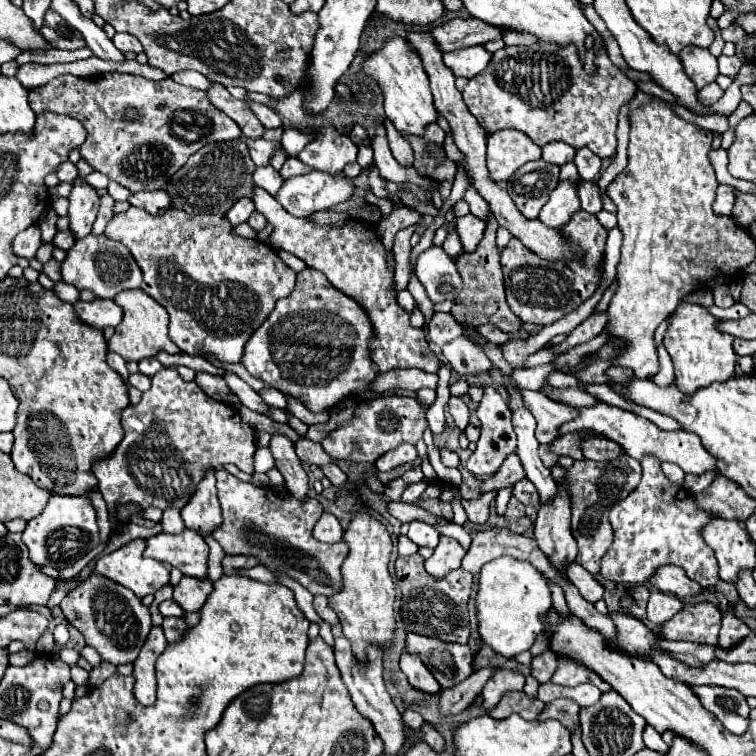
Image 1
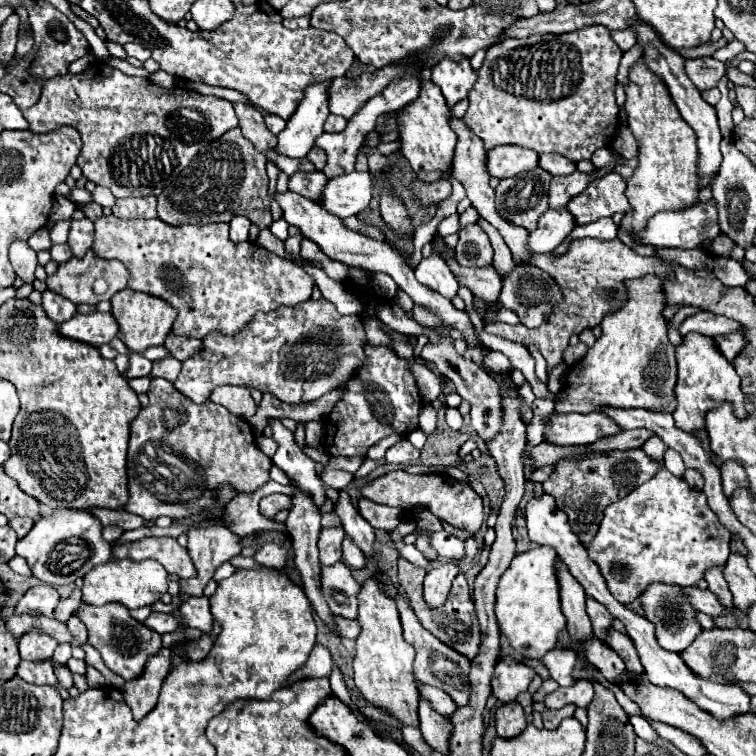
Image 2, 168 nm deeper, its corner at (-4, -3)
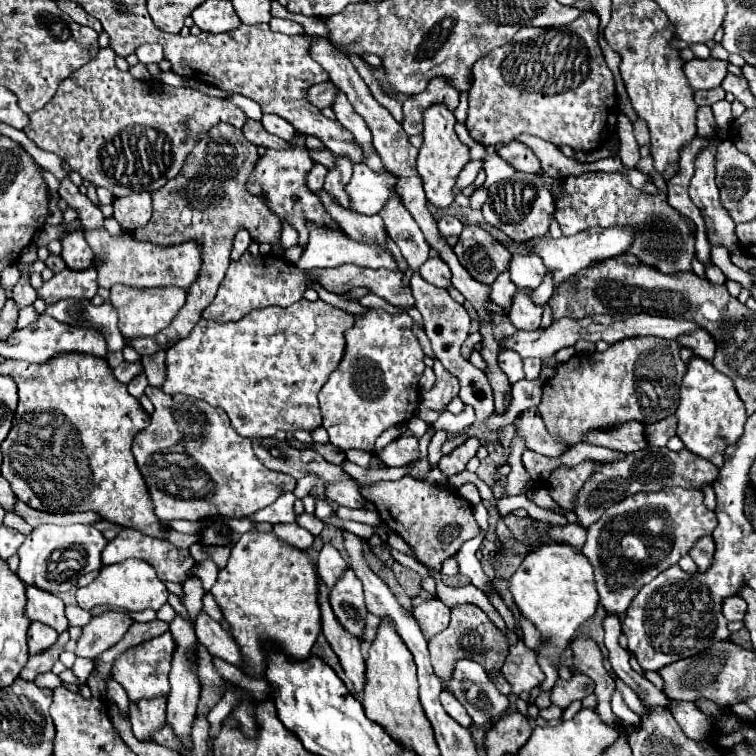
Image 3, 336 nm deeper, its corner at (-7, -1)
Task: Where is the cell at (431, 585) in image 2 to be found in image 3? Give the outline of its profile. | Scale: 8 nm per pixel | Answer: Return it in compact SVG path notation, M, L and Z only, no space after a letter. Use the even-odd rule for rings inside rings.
M437 596L423 600L419 606L415 606L413 614L419 620L427 640L431 640L431 636L435 636L439 630L447 628L449 622L449 606L445 606L445 602Z

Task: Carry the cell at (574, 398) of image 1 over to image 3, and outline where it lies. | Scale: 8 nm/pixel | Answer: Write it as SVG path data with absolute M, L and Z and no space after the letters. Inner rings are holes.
M525 358L523 360L523 372L525 372L527 380L539 378L539 370L541 370L541 360L539 358Z

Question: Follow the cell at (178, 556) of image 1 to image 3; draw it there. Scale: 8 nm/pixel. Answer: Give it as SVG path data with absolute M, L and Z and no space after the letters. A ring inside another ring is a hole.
M121 530L117 534L117 538L111 540L103 550L105 566L119 564L119 562L123 562L123 558L143 558L145 562L151 562L151 566L155 566L155 570L157 570L159 578L163 578L163 582L185 582L189 578L191 568L195 566L195 560L191 558L189 550L185 550L185 548L181 550L165 538L153 538L143 532L135 532L135 530Z

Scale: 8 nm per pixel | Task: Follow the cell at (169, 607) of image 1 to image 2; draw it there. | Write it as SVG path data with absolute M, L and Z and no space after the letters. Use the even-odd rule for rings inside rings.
M150 614L144 620L144 626L154 628L154 632L158 632L158 634L168 634L178 628L178 622L174 620L172 614Z

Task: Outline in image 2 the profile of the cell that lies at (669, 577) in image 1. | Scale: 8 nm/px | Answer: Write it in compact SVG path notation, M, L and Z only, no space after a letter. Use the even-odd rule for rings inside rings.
M692 586L692 588L684 588L684 592L686 592L686 596L694 608L698 608L700 612L704 612L712 618L718 618L718 616L728 612L710 590L698 590L696 586Z

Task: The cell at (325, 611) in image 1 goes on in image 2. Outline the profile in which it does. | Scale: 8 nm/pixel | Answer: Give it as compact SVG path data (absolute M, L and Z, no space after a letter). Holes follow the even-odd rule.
M336 616L336 624L338 624L340 634L342 634L344 638L356 640L356 636L360 634L360 622L358 622L358 620L346 620L346 618Z

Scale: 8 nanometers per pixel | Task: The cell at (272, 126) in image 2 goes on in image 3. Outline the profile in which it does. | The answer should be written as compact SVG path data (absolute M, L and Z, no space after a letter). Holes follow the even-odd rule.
M263 114L261 124L265 126L267 132L271 132L271 134L283 138L283 140L291 140L291 138L295 136L295 128L293 128L287 120L283 120L281 116L275 116L275 114Z

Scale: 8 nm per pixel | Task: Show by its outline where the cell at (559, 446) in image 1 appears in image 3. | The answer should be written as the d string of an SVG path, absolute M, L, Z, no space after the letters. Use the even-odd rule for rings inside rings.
M669 416L665 420L645 426L645 438L647 438L649 446L665 446L669 442L669 438L675 436L675 432L677 432L675 416Z

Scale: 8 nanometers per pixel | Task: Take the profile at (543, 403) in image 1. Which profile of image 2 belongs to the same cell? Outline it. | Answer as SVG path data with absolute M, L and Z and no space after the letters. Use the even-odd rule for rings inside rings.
M602 412L592 414L552 414L546 422L544 436L548 442L558 446L580 446L592 444L604 436L612 436L620 432L620 426L610 418L602 416Z

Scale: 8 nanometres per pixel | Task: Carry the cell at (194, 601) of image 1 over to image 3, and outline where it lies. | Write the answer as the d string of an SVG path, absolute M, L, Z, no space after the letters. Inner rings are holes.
M201 612L197 616L195 634L197 634L197 640L203 646L207 646L207 650L209 650L211 656L217 656L217 658L221 658L225 662L231 662L235 666L241 666L241 652L239 652L237 642L207 612Z

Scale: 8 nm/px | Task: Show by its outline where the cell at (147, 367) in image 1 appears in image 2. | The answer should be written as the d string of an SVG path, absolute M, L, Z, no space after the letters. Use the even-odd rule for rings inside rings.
M130 354L128 356L128 368L124 372L126 378L138 378L138 376L148 376L152 368L152 362L144 358L142 354Z

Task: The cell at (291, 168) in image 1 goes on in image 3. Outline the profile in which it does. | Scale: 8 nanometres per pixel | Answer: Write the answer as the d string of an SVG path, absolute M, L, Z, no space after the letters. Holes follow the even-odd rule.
M325 188L317 190L315 194L323 202L329 216L339 224L339 228L345 234L351 234L351 238L375 238L375 242L383 242L383 246L387 246L385 226L383 226L383 220L379 216L365 216L365 214L359 214L355 210L343 208Z

